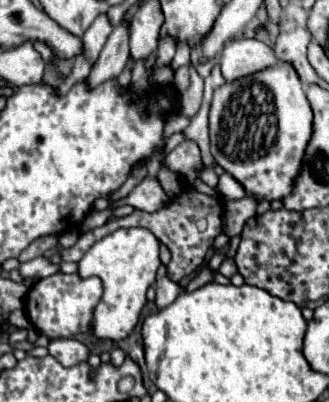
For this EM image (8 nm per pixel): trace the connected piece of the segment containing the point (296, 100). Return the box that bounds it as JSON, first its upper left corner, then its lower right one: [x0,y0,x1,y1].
[210,63,312,201]

